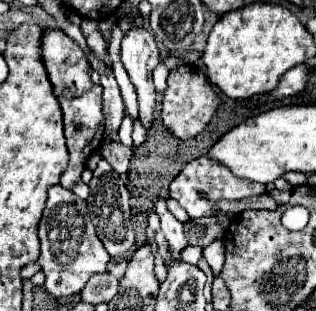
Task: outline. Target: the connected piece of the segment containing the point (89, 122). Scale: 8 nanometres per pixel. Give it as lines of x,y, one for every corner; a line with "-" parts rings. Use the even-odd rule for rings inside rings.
47,29
43,35
43,61
49,73
49,79
53,83
55,95
63,109
63,123
65,123
65,139
69,149
69,167
61,177
61,185
65,189
73,189
81,181
81,173
85,169
85,161
93,151
97,151
103,143
103,89
101,85
95,85
91,81
91,65
81,51
81,47
67,37
63,31
51,31
-
95,143
95,145
91,145

